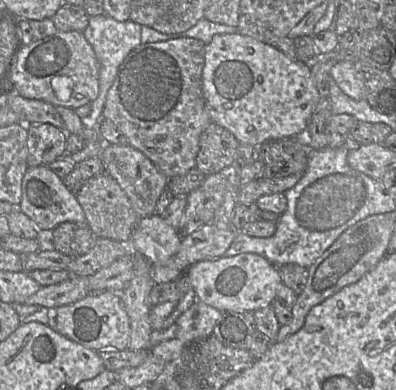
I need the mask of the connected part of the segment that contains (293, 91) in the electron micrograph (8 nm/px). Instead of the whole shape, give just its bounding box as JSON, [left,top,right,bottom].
[202,32,319,146]

